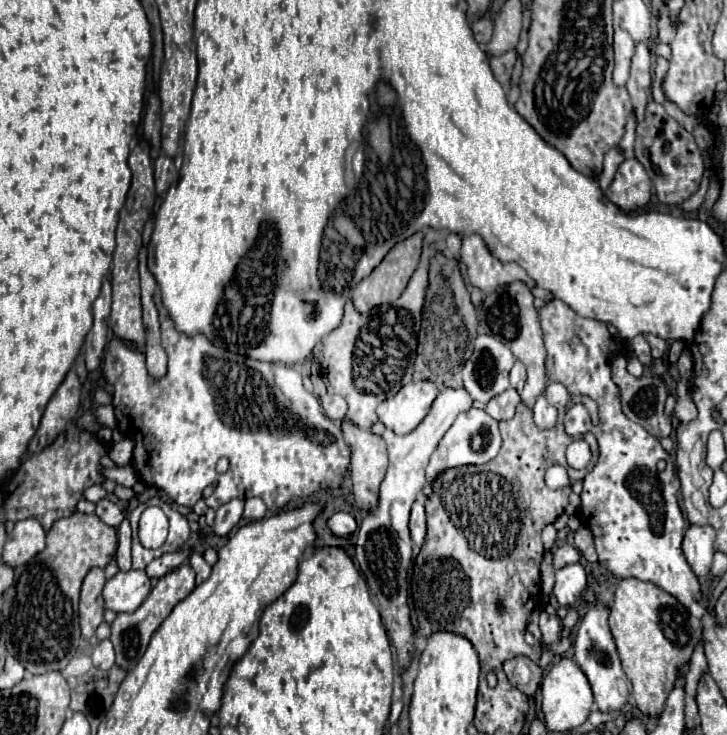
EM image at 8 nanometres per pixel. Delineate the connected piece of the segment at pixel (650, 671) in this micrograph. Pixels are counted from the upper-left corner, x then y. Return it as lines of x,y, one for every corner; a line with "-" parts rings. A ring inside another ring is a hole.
628,578
628,580
618,582
618,586
616,586
614,604
610,608
610,630
612,630
614,642
618,646
622,668
624,668
628,680
632,682
632,696
638,704
640,712
646,716
658,718
664,712
664,702
668,700
668,694
674,690
676,678
680,678
680,674
686,676
690,656
700,638
698,630
694,626
690,626
688,610
674,596
660,590
652,582

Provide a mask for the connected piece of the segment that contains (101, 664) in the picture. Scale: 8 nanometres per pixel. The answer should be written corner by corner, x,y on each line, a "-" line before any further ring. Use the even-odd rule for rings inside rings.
102,640
96,644
92,652
92,662
98,670
110,670
114,666
114,648
110,640

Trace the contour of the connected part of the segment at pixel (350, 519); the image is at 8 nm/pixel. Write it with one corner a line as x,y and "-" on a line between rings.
336,512
336,514
332,514
332,516
328,518
326,526
328,526
330,532
332,532
334,536
338,536
338,538
348,538
350,534
354,534
354,532
358,530
358,524
356,524
354,516
348,514
348,512

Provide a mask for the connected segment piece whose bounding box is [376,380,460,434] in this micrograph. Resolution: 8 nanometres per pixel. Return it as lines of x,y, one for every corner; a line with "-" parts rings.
450,380
448,384
432,384
432,382
410,382
400,388
400,392
388,400
384,400
376,414
380,422
392,430
394,434
408,434
412,432
422,418
428,414
430,404
434,402
436,394
444,386
460,386
458,382

